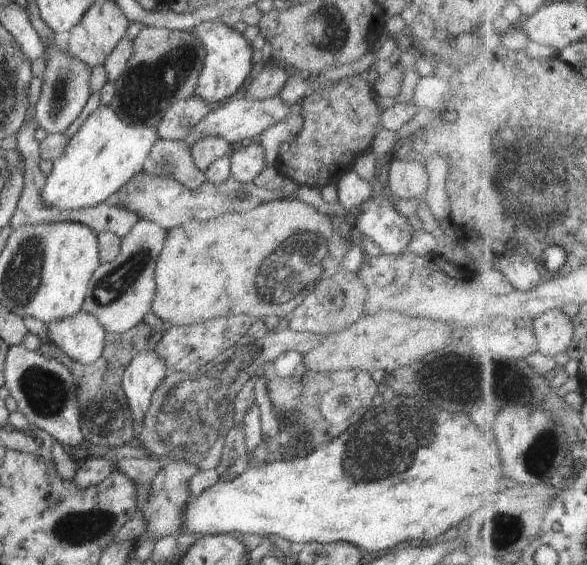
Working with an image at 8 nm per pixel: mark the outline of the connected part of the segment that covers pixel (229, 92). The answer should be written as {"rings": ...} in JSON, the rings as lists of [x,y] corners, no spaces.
{"rings":[[[218,19],[202,21],[191,30],[203,42],[206,56],[199,74],[195,94],[212,107],[241,94],[256,68],[252,65],[250,42],[237,27],[229,27]]]}

